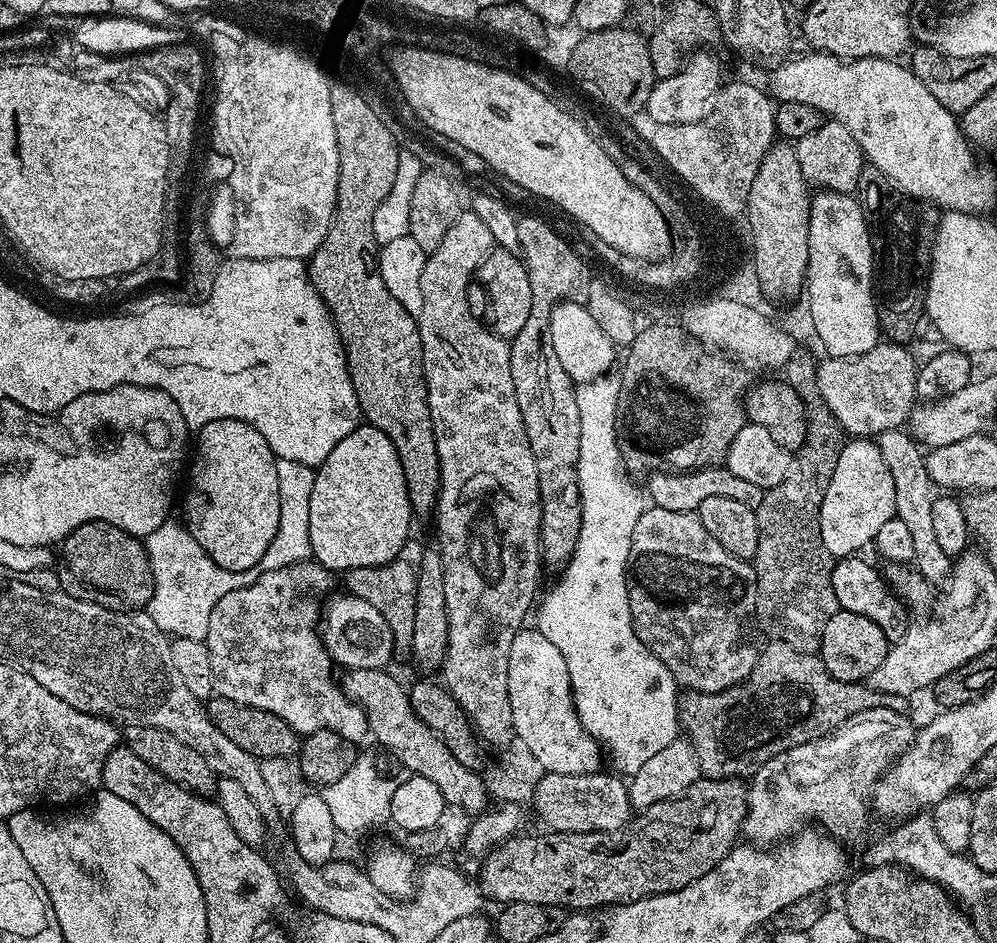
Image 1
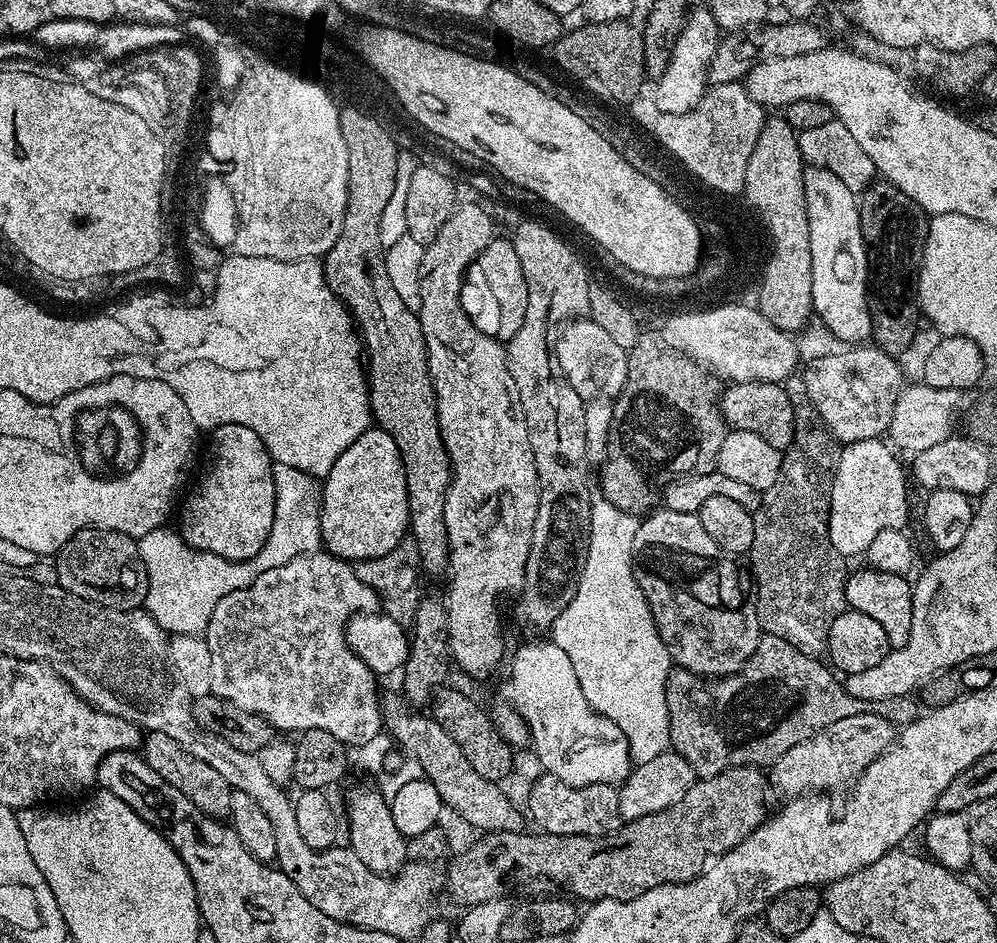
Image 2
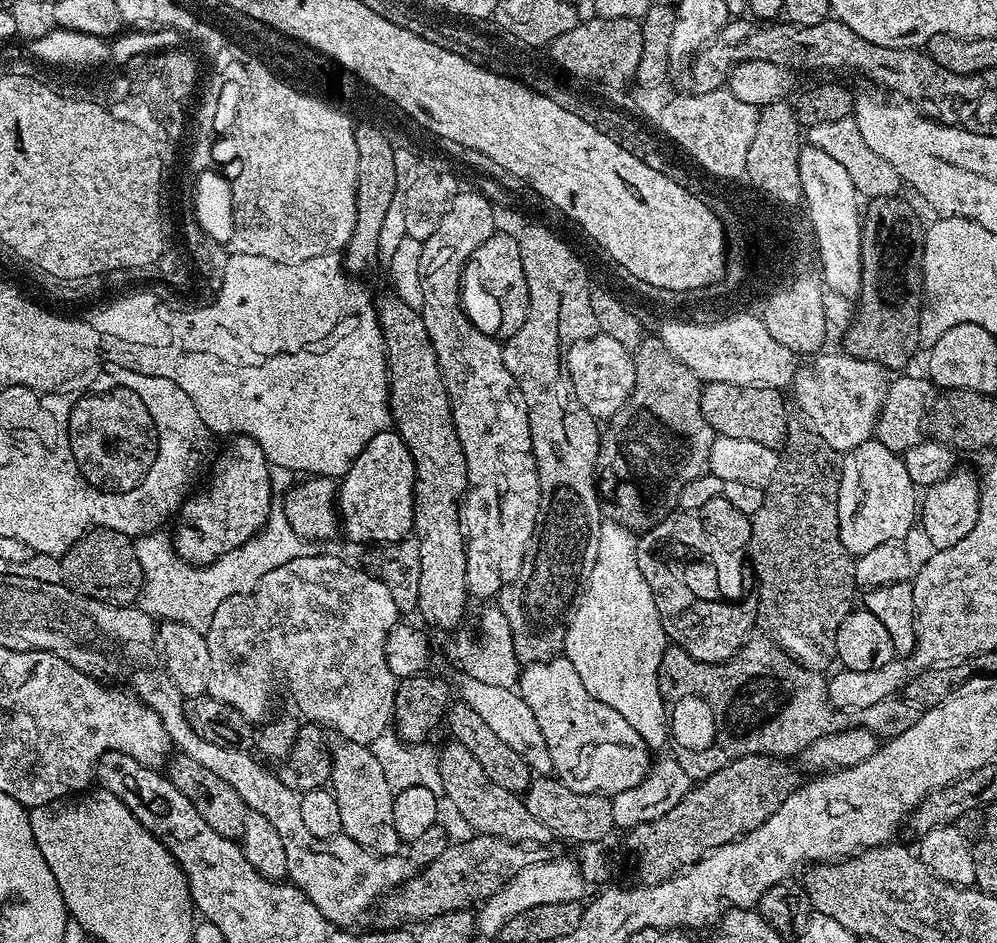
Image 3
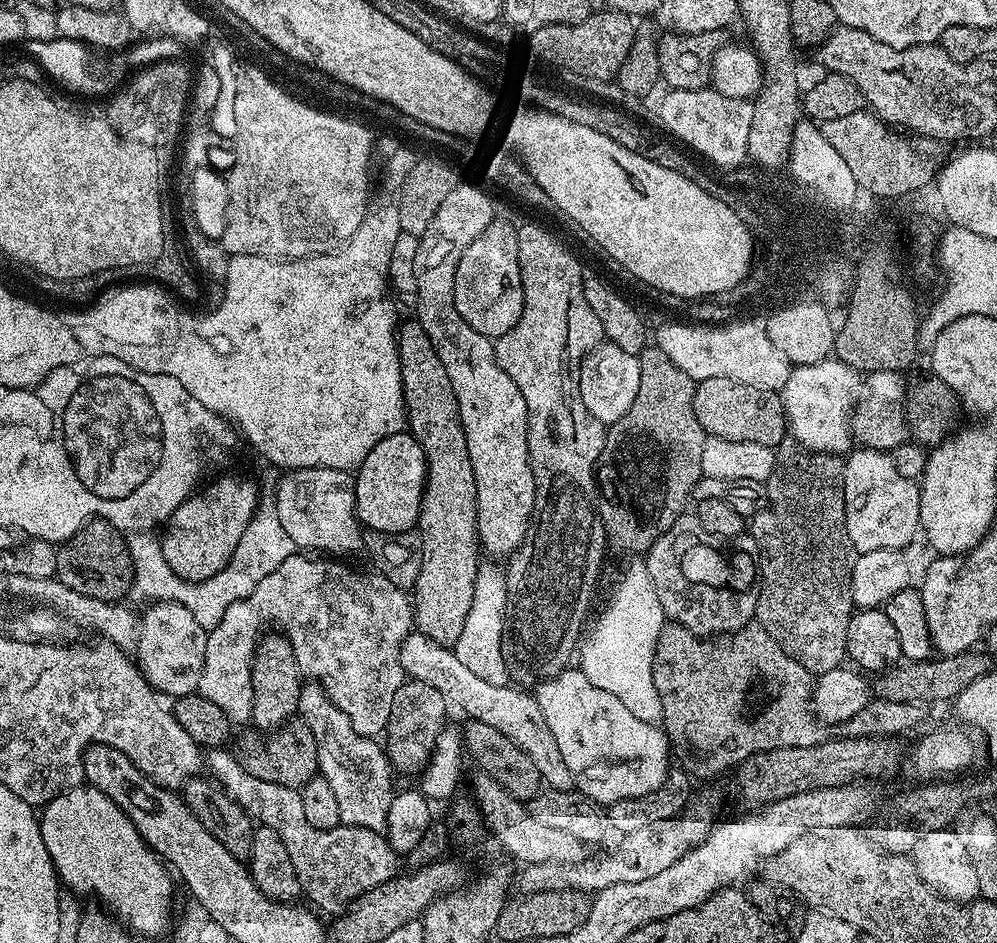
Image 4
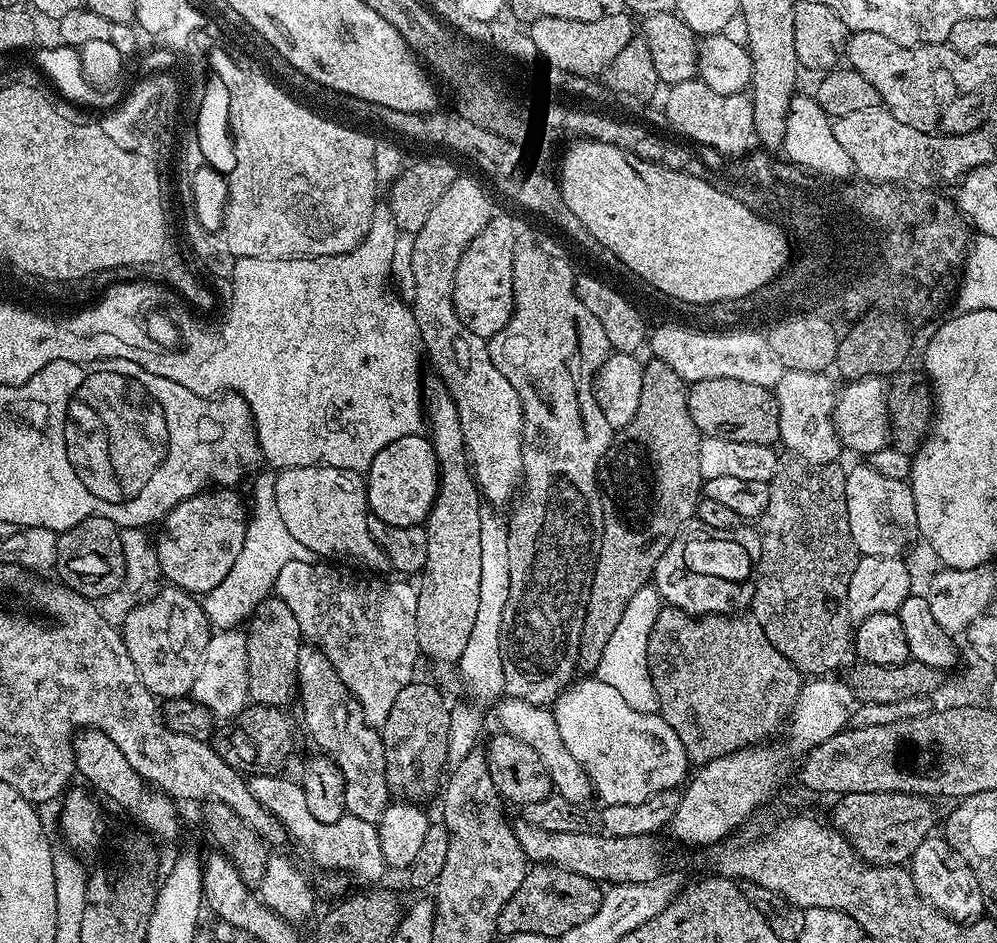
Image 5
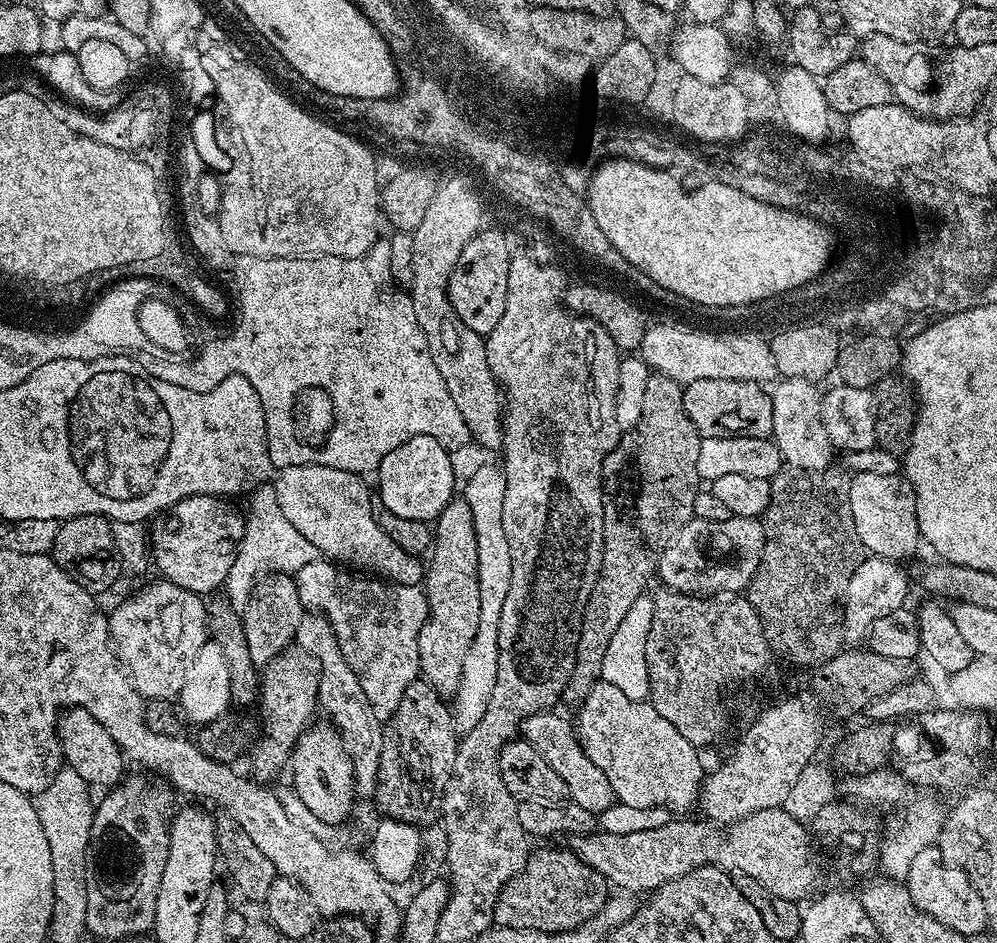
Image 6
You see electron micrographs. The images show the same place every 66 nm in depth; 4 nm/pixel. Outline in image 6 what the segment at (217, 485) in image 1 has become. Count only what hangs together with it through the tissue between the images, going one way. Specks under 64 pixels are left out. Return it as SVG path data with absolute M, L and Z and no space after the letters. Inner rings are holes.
M188 496L151 521L150 560L163 579L197 594L223 585L244 537L245 517L232 504L218 496Z

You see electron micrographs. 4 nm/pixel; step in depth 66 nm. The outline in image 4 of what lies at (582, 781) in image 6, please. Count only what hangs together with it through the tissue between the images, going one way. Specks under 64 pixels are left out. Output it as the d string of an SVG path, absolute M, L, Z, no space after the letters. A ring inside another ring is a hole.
M411 631L402 642L400 661L404 667L405 677L426 682L426 686L434 686L438 694L448 701L453 709L465 712L468 720L486 722L486 726L494 726L498 734L510 738L514 746L518 746L538 766L541 781L553 792L573 791L574 781L570 770L566 770L566 762L562 762L562 754L558 751L558 742L554 742L554 734L550 734L550 726L546 726L546 718L542 718L542 710L538 706L535 695L520 686L493 686L478 674L474 674L462 666L451 647L434 642L418 631Z

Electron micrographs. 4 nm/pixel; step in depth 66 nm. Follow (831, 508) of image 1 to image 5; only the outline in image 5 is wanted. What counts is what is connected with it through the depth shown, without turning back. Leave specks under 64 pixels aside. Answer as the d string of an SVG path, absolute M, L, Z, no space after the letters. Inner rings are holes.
M860 462L857 468L847 469L846 472L846 514L850 522L850 534L854 538L854 546L860 551L861 556L900 556L903 548L908 548L918 536L918 510L914 510L914 494L911 487L905 481L895 480L894 478L886 478L886 474L880 474L878 470L874 470L871 463Z

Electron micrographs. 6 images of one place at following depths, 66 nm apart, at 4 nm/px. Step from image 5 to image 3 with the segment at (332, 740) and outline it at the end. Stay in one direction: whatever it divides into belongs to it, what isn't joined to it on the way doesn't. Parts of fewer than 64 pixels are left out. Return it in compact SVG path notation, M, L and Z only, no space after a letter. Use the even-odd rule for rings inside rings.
M341 739L331 745L332 778L330 791L338 802L342 818L341 833L375 856L394 856L401 851L402 841L394 830L394 788L384 773L386 764L366 744Z

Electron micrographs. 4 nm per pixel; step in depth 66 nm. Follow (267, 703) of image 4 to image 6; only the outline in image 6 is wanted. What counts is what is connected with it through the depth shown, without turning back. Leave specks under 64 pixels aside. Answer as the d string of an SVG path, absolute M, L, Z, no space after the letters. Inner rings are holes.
M275 573L261 579L252 591L247 606L242 610L246 644L249 647L253 667L263 668L295 641L298 626L306 610L298 598L295 579L287 573Z

